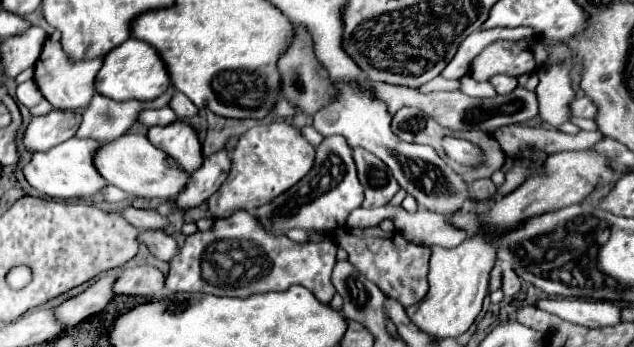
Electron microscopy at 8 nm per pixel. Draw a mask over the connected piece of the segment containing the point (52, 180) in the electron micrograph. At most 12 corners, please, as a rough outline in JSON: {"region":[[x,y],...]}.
{"region":[[97,140],[35,152],[25,178],[49,198],[89,198],[107,186]]}

